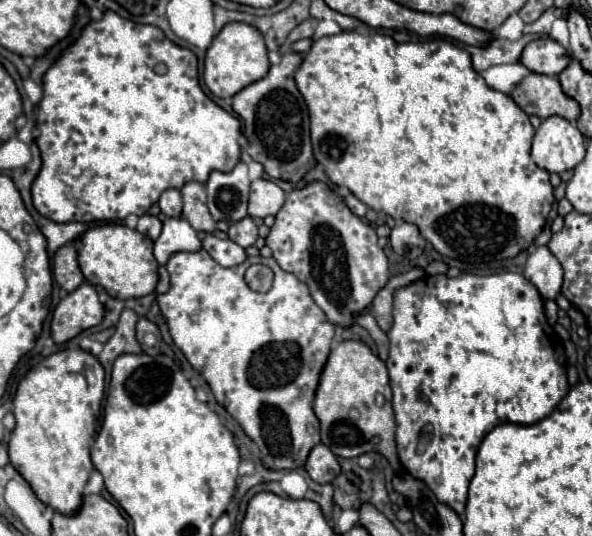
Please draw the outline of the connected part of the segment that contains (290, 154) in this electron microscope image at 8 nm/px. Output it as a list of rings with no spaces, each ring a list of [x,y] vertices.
[[[287,52],[277,66],[269,68],[265,78],[249,84],[233,98],[233,110],[243,120],[243,134],[249,140],[249,156],[261,162],[271,178],[283,178],[289,182],[301,180],[307,168],[315,166],[309,140],[307,106],[293,80],[293,74],[299,68],[301,60],[301,54]]]

